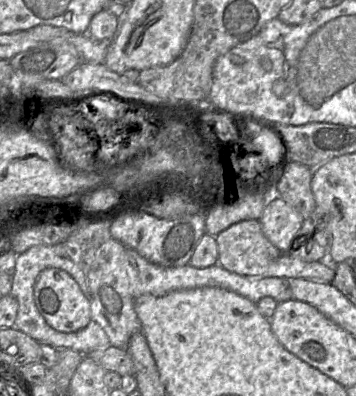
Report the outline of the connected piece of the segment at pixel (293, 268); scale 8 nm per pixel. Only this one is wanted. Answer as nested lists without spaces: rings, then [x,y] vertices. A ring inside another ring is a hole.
[[[257,219],[244,220],[235,223],[216,237],[218,246],[218,264],[230,272],[245,276],[280,277],[280,278],[305,278],[318,283],[332,283],[335,277],[335,266],[339,263],[331,263],[328,259],[318,262],[307,262],[293,256],[290,252],[282,252],[275,247],[264,235],[260,221]]]

